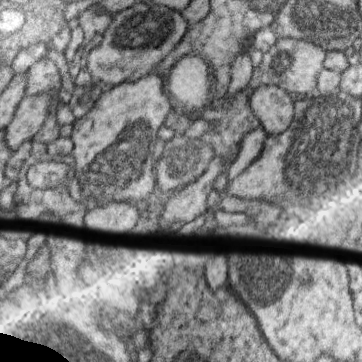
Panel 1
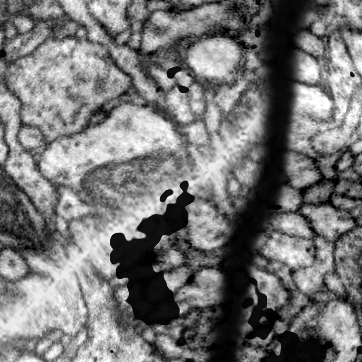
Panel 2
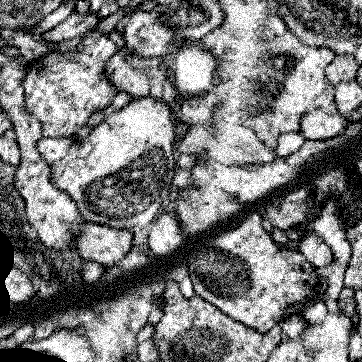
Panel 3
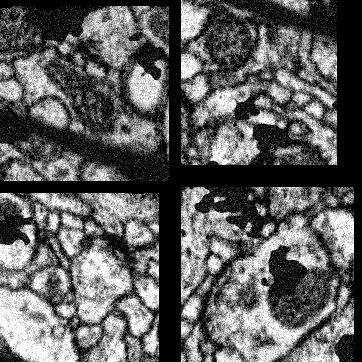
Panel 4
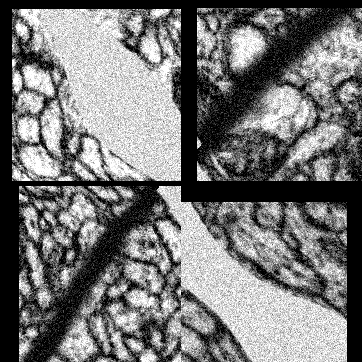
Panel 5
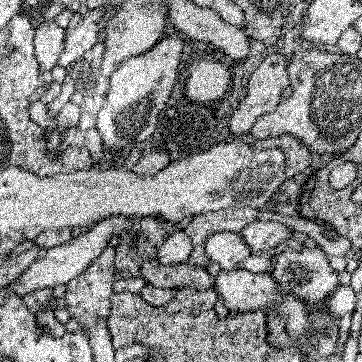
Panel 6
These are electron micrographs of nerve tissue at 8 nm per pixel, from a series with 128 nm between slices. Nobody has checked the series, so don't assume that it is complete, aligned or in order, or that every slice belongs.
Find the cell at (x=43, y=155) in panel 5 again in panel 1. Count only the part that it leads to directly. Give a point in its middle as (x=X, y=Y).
(x=274, y=107)

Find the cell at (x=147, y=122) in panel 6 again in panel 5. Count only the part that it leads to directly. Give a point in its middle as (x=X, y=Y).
(x=248, y=128)

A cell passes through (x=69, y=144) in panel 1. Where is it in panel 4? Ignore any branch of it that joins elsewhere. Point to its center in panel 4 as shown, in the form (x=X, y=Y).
(x=87, y=337)

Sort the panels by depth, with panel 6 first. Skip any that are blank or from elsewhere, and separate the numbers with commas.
6, 1, 4, 3, 2, 5

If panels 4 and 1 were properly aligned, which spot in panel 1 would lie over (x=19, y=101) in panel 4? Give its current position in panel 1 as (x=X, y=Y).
(x=312, y=99)

